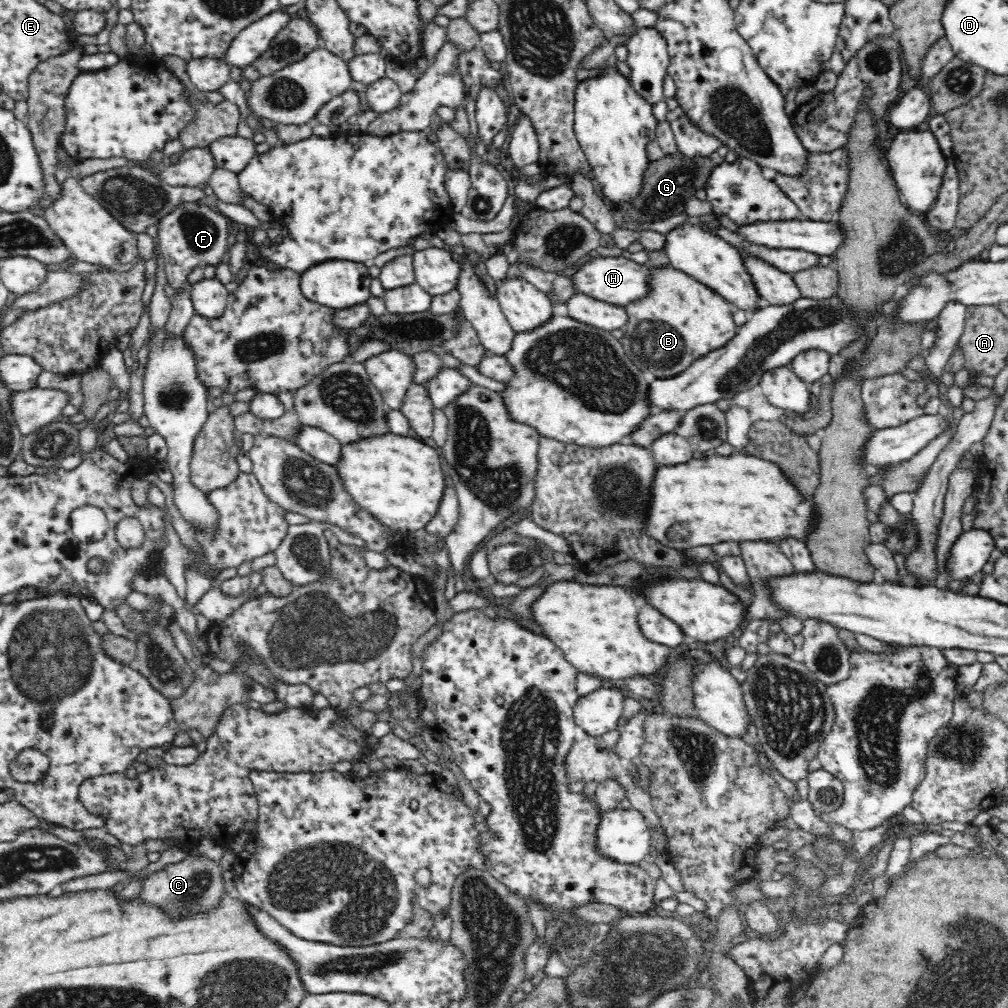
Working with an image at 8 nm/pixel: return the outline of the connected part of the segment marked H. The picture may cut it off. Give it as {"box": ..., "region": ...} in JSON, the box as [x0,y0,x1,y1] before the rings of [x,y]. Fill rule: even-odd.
{"box":[572,255,653,307],"region":[[[592,255],[572,274],[579,293],[589,295],[602,302],[626,307],[637,301],[644,301],[653,290],[653,271],[650,265],[638,264],[631,259],[618,257],[601,257]]]}

